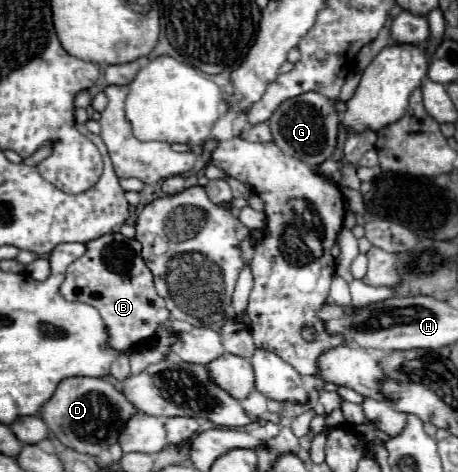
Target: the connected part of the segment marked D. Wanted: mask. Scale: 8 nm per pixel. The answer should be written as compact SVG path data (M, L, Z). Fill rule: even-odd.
M65 378L59 382L53 396L41 406L39 416L49 430L69 448L99 456L117 442L125 422L135 414L135 406L103 378Z

